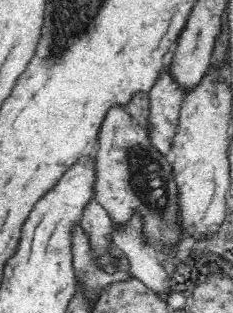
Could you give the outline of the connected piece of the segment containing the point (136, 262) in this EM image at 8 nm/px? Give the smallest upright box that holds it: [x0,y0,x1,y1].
[113,215,170,293]

